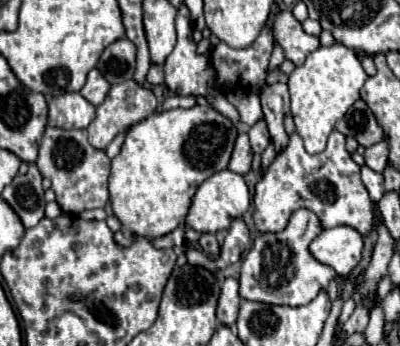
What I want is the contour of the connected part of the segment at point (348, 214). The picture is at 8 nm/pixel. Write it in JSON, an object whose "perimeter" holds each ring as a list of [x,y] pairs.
{"perimeter":[[[337,130],[331,132],[325,152],[317,156],[307,154],[307,150],[303,148],[303,140],[297,132],[291,134],[289,146],[279,156],[275,156],[267,172],[263,172],[263,176],[259,178],[253,204],[253,220],[259,234],[281,232],[287,224],[287,218],[297,208],[307,208],[315,212],[321,228],[345,224],[355,228],[363,236],[373,230],[373,202],[361,182],[361,166],[353,162],[351,154],[345,150],[345,136]]]}

